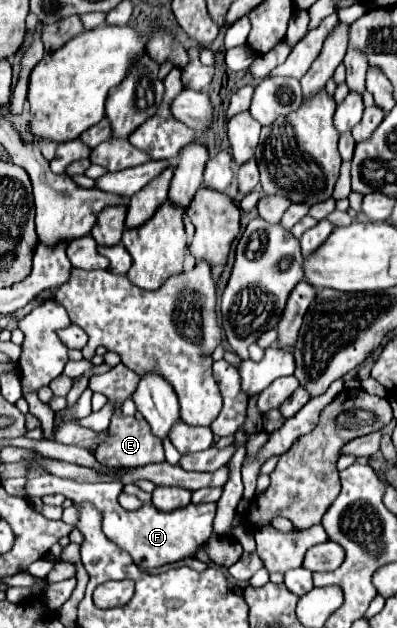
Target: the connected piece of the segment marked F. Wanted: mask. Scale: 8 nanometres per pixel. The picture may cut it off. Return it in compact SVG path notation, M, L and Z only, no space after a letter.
M42 474L39 477L30 478L26 482L26 496L28 498L42 498L46 494L58 494L58 492L64 494L66 498L73 501L73 505L63 510L61 519L74 527L78 523L76 506L83 500L92 500L92 504L102 512L104 520L108 520L108 524L102 524L104 534L112 542L116 542L122 550L126 550L138 566L144 566L144 568L164 566L164 564L180 562L188 556L194 556L196 550L210 538L212 520L216 514L214 502L188 504L188 506L184 506L180 510L172 510L172 512L160 512L158 508L154 508L154 504L144 504L140 510L128 512L118 504L118 496L123 487L124 485L120 482L94 484L70 482L64 478L54 478L52 474Z

